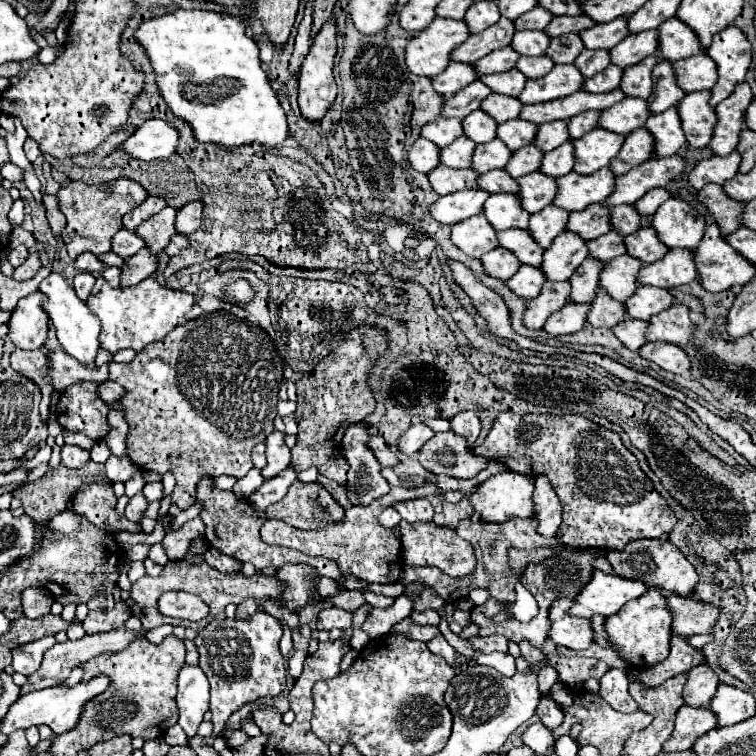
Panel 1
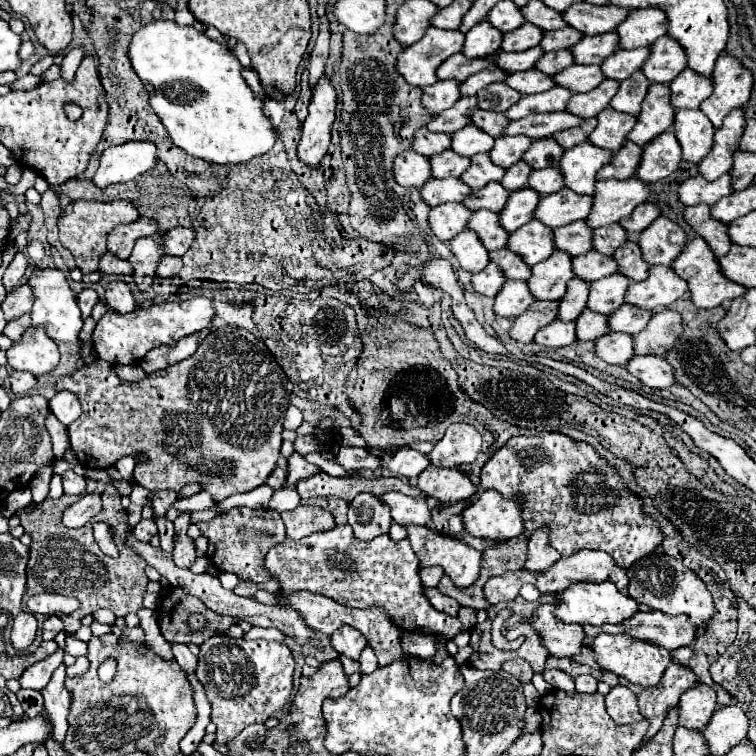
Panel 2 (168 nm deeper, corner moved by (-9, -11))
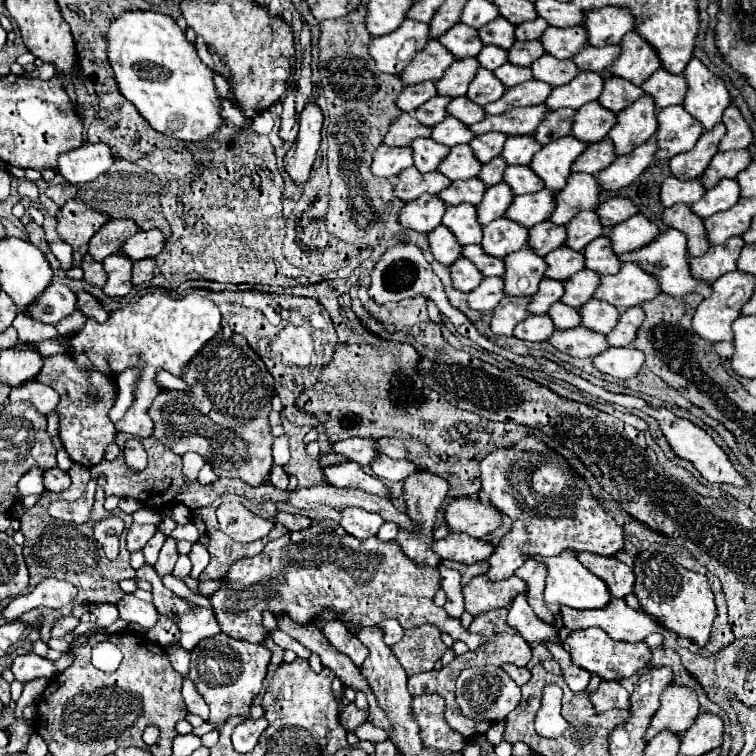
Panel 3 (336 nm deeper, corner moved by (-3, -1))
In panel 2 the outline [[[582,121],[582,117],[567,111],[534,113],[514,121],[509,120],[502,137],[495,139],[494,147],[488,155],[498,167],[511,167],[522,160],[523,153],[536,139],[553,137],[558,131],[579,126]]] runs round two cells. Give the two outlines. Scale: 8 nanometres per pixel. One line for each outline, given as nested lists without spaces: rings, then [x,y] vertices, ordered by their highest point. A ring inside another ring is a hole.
[[[554,111],[552,113],[534,113],[516,119],[509,120],[509,124],[502,132],[502,136],[525,135],[529,139],[546,139],[571,127],[579,126],[583,121],[582,117],[571,114],[567,111]]]
[[[525,135],[502,136],[495,139],[494,147],[488,155],[491,162],[498,167],[511,167],[519,160],[522,160],[523,153],[530,147],[533,140]]]

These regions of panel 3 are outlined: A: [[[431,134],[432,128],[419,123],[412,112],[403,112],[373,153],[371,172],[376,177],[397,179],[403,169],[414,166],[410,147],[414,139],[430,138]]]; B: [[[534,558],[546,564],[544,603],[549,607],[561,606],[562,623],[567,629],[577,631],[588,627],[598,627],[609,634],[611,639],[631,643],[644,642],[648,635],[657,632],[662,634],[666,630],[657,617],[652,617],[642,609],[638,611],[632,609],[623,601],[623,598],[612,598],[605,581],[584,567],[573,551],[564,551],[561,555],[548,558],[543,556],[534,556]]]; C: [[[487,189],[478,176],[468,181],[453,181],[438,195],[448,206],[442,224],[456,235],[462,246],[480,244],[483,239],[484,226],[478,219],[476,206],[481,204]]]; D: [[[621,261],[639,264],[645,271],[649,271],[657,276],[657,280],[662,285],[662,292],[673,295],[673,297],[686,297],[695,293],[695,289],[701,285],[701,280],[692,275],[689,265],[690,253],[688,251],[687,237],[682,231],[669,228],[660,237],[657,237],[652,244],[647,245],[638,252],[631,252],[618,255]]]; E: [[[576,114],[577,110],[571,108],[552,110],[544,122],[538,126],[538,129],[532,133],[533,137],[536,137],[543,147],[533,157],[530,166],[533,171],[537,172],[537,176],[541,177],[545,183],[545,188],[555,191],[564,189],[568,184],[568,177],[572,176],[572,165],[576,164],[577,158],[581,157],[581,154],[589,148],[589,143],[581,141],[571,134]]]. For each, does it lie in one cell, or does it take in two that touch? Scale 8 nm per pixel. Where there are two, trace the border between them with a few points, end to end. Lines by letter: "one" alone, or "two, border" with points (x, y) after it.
A: two, border (384, 142), (391, 146), (409, 146)
B: two, border (612, 598), (602, 608), (579, 609), (566, 605), (561, 606)
C: two, border (448, 206), (461, 202), (469, 202), (475, 206)
D: one
E: two, border (570, 134), (565, 134), (543, 145)

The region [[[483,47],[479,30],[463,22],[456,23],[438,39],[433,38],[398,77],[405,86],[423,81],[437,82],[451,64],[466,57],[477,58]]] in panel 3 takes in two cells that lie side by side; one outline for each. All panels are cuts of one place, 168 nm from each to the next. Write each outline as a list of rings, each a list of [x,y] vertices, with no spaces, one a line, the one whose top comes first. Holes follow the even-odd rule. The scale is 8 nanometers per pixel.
[[[463,22],[456,23],[449,31],[438,38],[439,42],[449,49],[458,59],[476,57],[484,45],[480,39],[479,30]]]
[[[433,38],[398,77],[405,86],[423,81],[437,82],[448,72],[451,64],[457,61],[458,57],[446,49],[438,39]]]

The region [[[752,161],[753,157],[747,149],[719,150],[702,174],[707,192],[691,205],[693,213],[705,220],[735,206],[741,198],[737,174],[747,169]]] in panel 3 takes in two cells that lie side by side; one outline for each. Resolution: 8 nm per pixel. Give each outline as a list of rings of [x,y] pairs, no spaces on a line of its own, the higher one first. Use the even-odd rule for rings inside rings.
[[[747,149],[721,151],[713,157],[708,169],[702,174],[706,189],[713,189],[719,181],[737,178],[737,174],[752,163],[753,157]]]
[[[734,179],[719,181],[713,189],[707,190],[701,200],[693,203],[691,209],[703,220],[712,217],[715,213],[726,211],[735,206],[741,198],[741,186]]]

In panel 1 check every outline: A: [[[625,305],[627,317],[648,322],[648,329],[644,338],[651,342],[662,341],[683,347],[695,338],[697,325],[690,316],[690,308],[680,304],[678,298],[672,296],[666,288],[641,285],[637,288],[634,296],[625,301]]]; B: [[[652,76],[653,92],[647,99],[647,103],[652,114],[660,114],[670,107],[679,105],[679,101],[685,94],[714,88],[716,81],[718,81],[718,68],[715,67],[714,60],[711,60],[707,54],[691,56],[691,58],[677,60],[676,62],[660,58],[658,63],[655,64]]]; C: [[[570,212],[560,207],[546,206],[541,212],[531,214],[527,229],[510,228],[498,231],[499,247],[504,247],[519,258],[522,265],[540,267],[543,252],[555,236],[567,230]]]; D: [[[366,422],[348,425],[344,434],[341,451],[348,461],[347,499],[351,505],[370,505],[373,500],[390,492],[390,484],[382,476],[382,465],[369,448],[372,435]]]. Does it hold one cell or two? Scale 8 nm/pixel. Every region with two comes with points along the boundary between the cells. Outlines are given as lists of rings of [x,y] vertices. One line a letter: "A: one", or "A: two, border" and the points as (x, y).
A: two, border (679, 304), (671, 304), (653, 315), (648, 321)
B: two, border (673, 62), (674, 78), (677, 81), (677, 85), (685, 93)
C: two, border (527, 229), (533, 239), (544, 249)
D: one

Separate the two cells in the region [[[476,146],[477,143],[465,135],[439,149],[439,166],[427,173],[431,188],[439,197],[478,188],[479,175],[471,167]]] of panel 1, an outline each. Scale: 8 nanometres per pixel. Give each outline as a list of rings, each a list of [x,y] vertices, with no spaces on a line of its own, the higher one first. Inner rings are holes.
[[[459,136],[452,144],[439,149],[439,163],[456,170],[471,168],[477,143],[468,136]]]
[[[439,163],[439,166],[431,169],[431,172],[427,173],[427,175],[431,188],[438,192],[439,197],[458,191],[465,191],[465,189],[478,188],[479,175],[473,170],[473,167],[456,170],[447,168]]]

